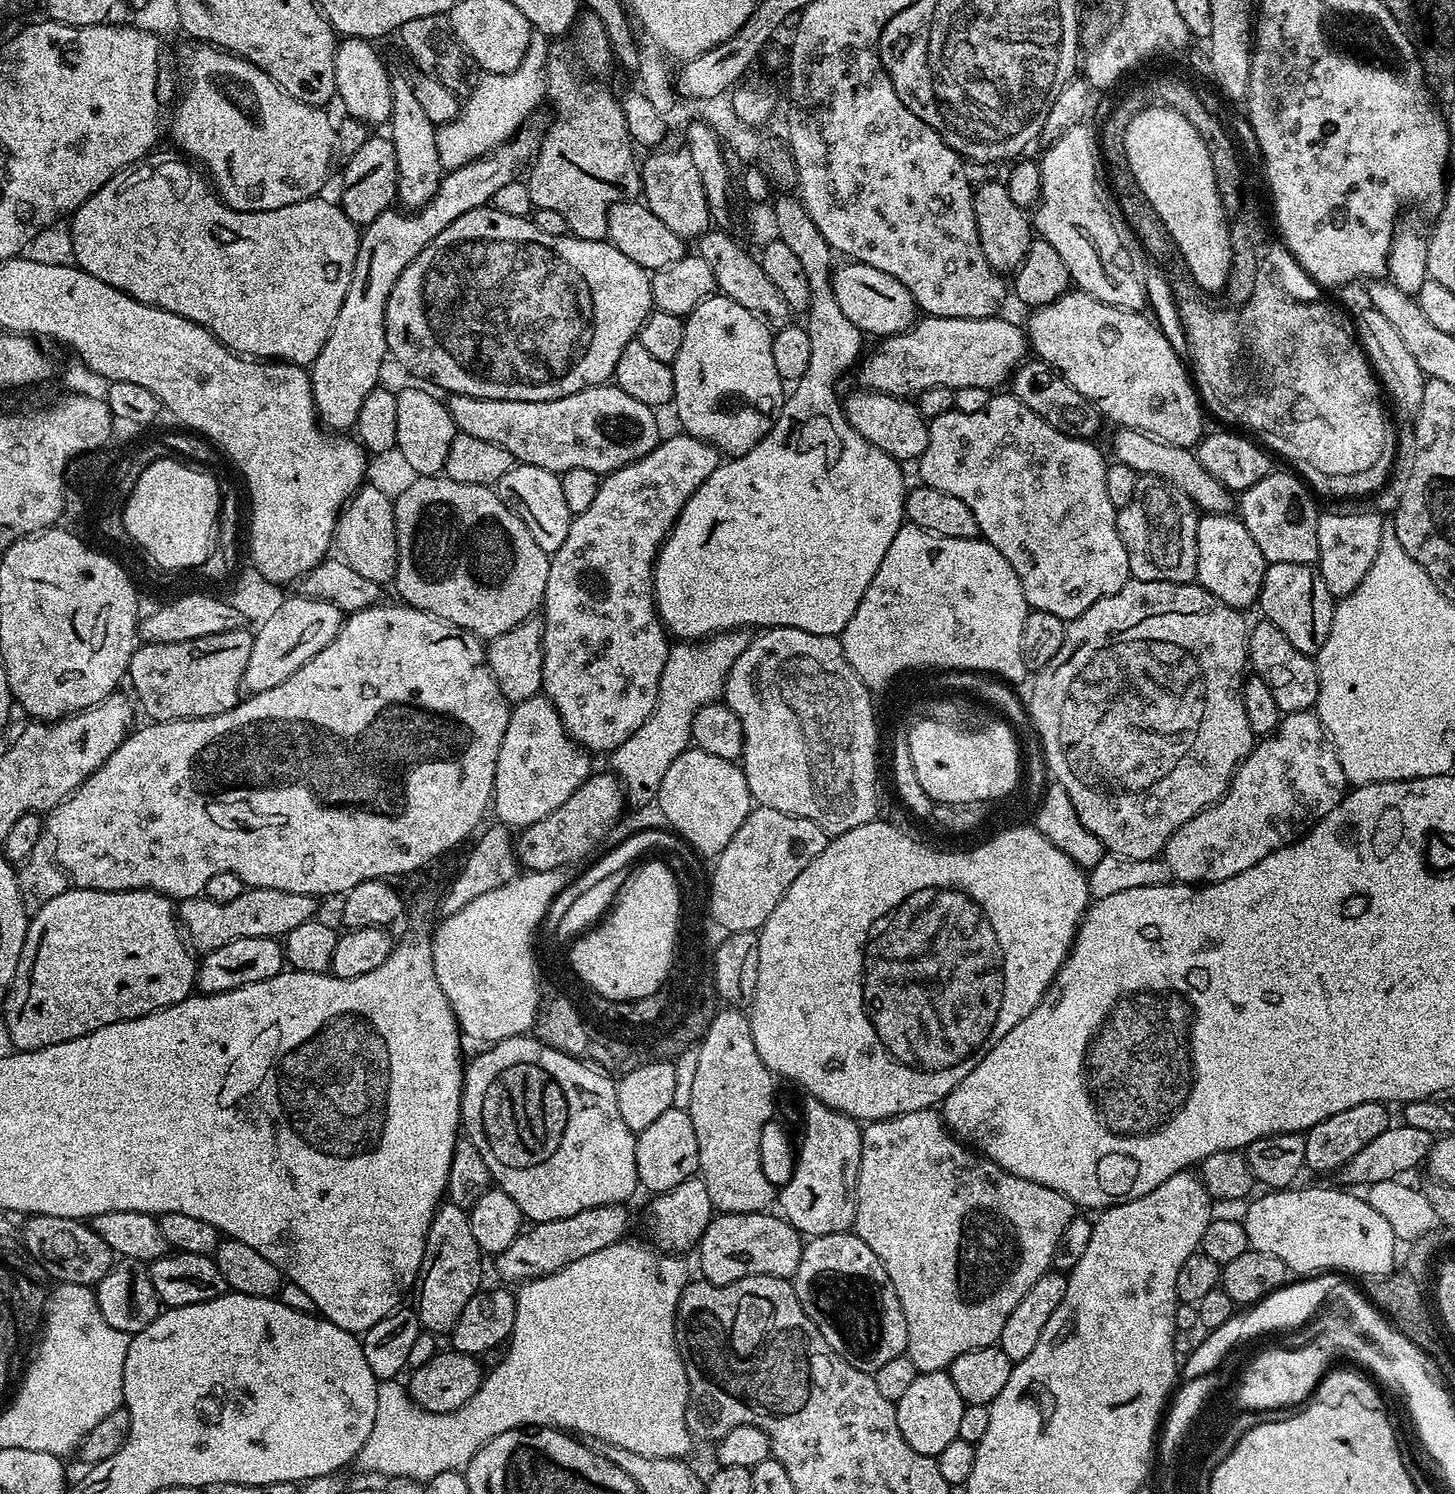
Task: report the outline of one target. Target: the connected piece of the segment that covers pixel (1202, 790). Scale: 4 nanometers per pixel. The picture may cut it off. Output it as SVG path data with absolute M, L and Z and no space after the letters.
M1129 579L1118 594L1098 598L1090 610L1078 618L1067 621L1064 641L1058 654L1046 662L1046 666L1031 677L1032 693L1026 696L1026 712L1032 716L1032 724L1040 735L1044 747L1044 760L1052 771L1051 779L1070 794L1082 826L1102 842L1107 851L1126 854L1126 858L1157 859L1163 853L1168 839L1190 818L1194 818L1203 808L1224 797L1228 783L1236 772L1236 767L1248 757L1254 743L1250 722L1246 719L1246 706L1242 706L1244 693L1242 685L1246 679L1248 662L1249 621L1244 621L1245 613L1239 608L1226 606L1214 594L1210 594L1201 584L1175 584L1174 582L1146 582Z

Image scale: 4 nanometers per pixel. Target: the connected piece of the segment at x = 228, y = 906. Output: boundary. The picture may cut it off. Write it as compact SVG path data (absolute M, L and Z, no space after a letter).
M245 887L238 898L209 900L201 894L179 901L175 905L178 923L187 943L197 953L207 954L238 938L283 938L302 922L317 919L317 897L310 894L290 894L290 890Z

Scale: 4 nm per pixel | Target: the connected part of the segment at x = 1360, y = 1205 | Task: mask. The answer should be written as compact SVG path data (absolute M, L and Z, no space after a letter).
M1336 1188L1268 1190L1242 1215L1251 1251L1274 1254L1286 1262L1289 1273L1319 1274L1335 1270L1353 1272L1359 1278L1390 1276L1396 1264L1398 1241L1390 1222L1370 1206L1367 1199L1351 1196L1351 1191Z

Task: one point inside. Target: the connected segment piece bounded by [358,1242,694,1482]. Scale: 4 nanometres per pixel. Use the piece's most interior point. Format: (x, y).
(594, 1352)

